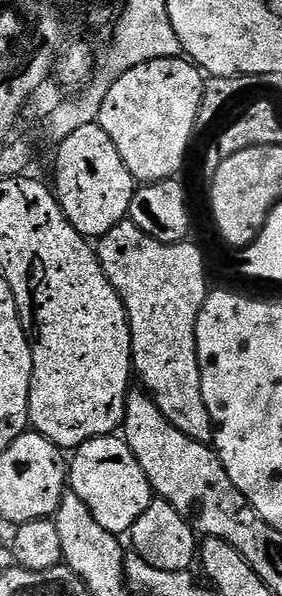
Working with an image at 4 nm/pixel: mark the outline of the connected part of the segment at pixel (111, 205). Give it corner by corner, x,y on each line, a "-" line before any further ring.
96,122
76,129
56,150
57,171
53,178
57,181
58,204
82,237
99,240
115,224
126,221
135,189
131,172
127,172
127,164
123,164
123,156
119,156
119,148
115,148
111,136

